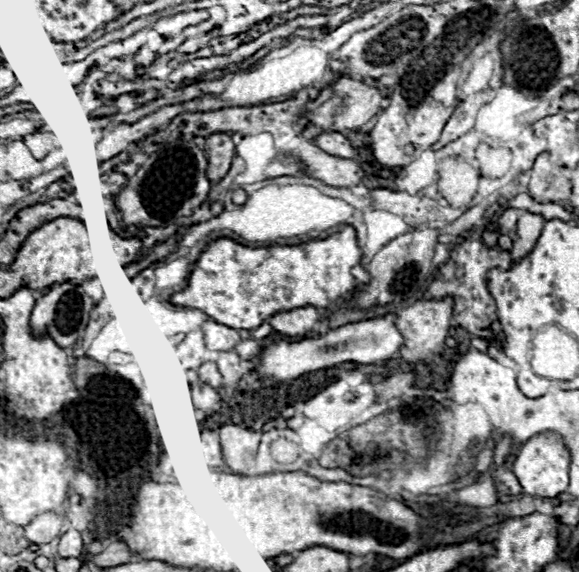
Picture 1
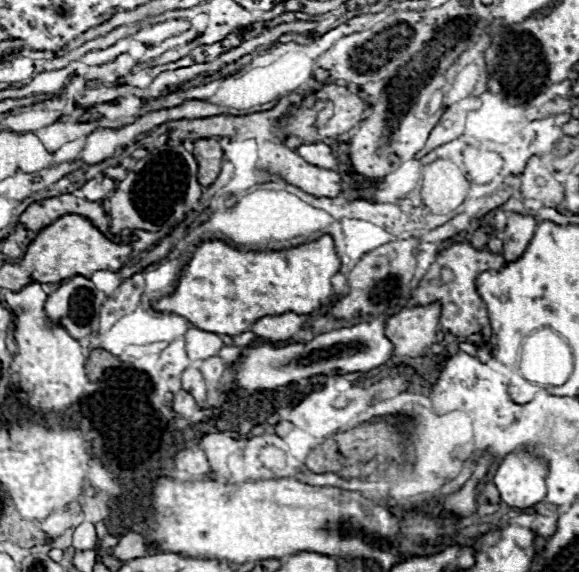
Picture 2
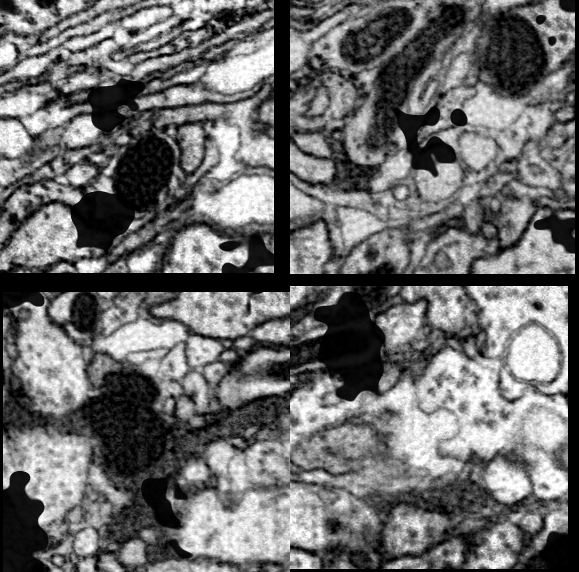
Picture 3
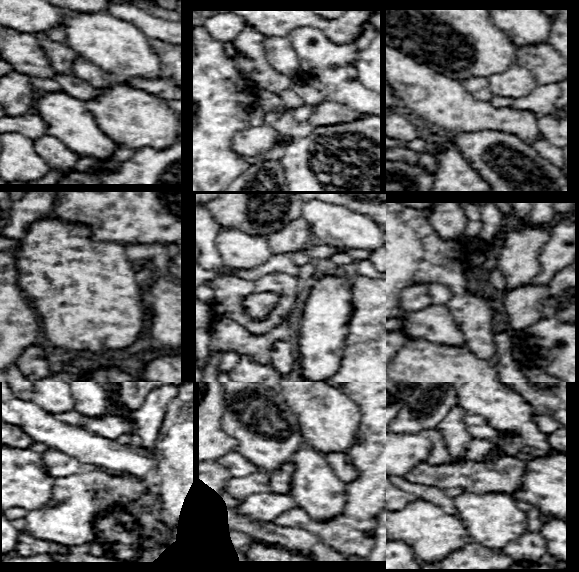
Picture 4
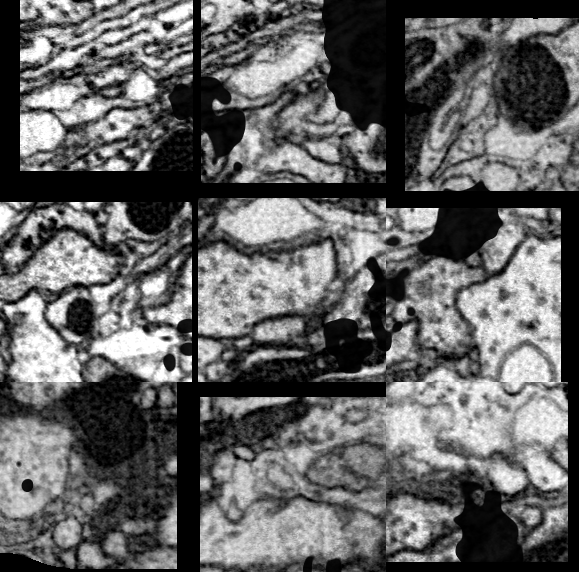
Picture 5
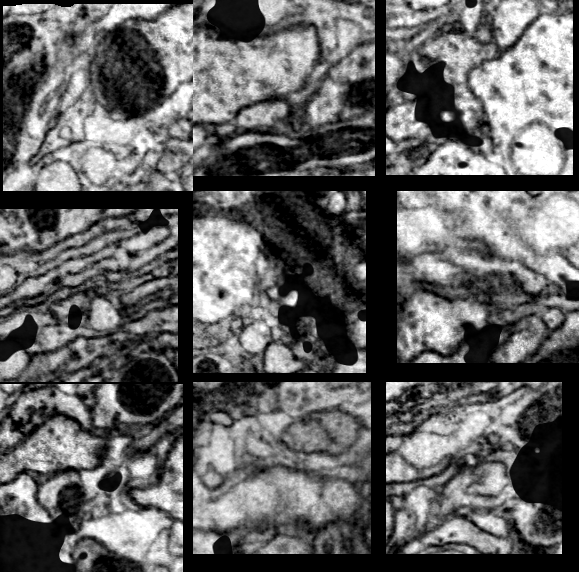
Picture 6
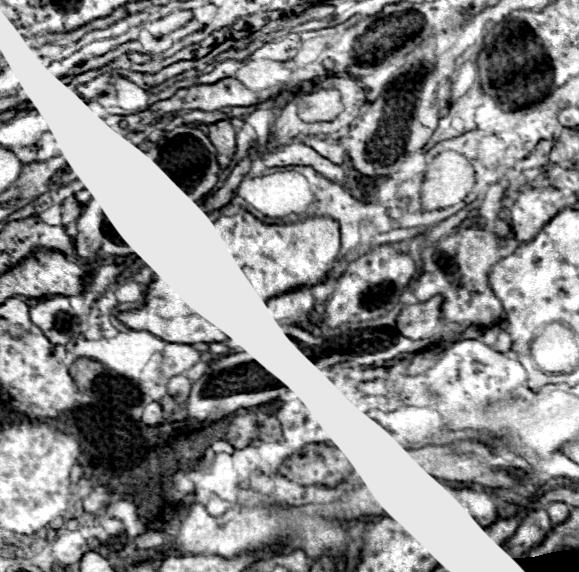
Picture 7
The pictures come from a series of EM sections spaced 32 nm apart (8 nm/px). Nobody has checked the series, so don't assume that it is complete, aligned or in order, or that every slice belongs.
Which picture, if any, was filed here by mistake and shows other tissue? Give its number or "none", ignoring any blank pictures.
4

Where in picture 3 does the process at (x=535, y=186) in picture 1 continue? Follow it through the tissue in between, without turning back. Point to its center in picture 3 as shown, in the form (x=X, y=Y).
(x=533, y=170)

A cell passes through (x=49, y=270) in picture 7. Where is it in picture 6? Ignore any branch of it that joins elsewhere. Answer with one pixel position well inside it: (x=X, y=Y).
(x=61, y=444)

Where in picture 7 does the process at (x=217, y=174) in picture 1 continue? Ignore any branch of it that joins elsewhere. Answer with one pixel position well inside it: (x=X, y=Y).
(x=222, y=134)

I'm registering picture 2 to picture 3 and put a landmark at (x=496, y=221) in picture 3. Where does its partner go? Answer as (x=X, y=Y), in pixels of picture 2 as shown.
(x=500, y=234)

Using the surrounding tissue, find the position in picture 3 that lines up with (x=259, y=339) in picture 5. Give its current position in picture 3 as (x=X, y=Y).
(x=257, y=338)

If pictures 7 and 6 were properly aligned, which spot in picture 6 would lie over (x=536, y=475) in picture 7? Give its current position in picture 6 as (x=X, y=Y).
(x=531, y=280)

